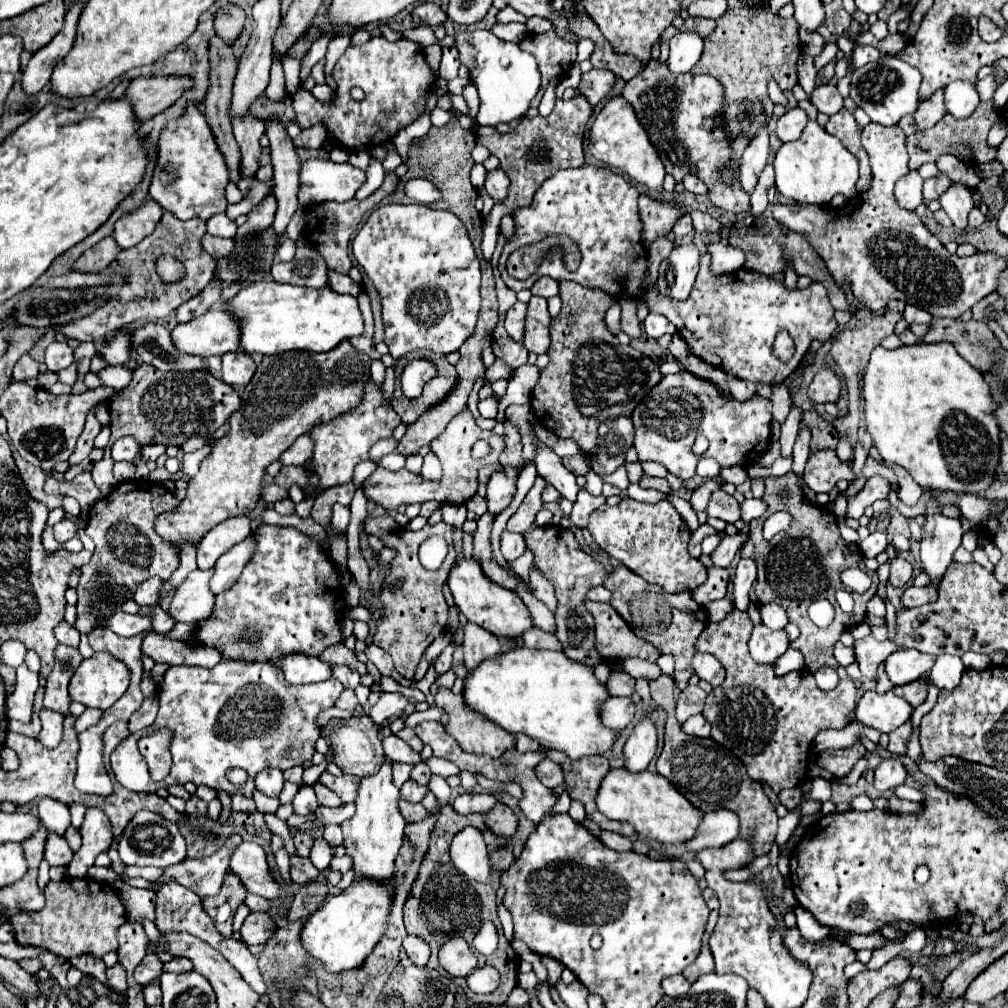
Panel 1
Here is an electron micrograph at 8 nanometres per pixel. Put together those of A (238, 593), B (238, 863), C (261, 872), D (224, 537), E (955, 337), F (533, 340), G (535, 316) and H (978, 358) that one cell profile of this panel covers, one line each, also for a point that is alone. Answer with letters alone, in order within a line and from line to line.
A
B C
D
E H
F G

